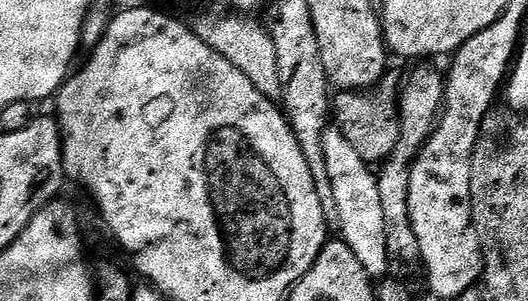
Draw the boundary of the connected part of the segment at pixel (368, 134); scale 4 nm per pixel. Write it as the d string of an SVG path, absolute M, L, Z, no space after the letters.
M388 71L379 80L378 86L370 91L339 91L333 97L333 121L340 131L349 139L353 151L361 155L366 165L378 167L393 155L399 142L399 95L401 77L395 71Z

